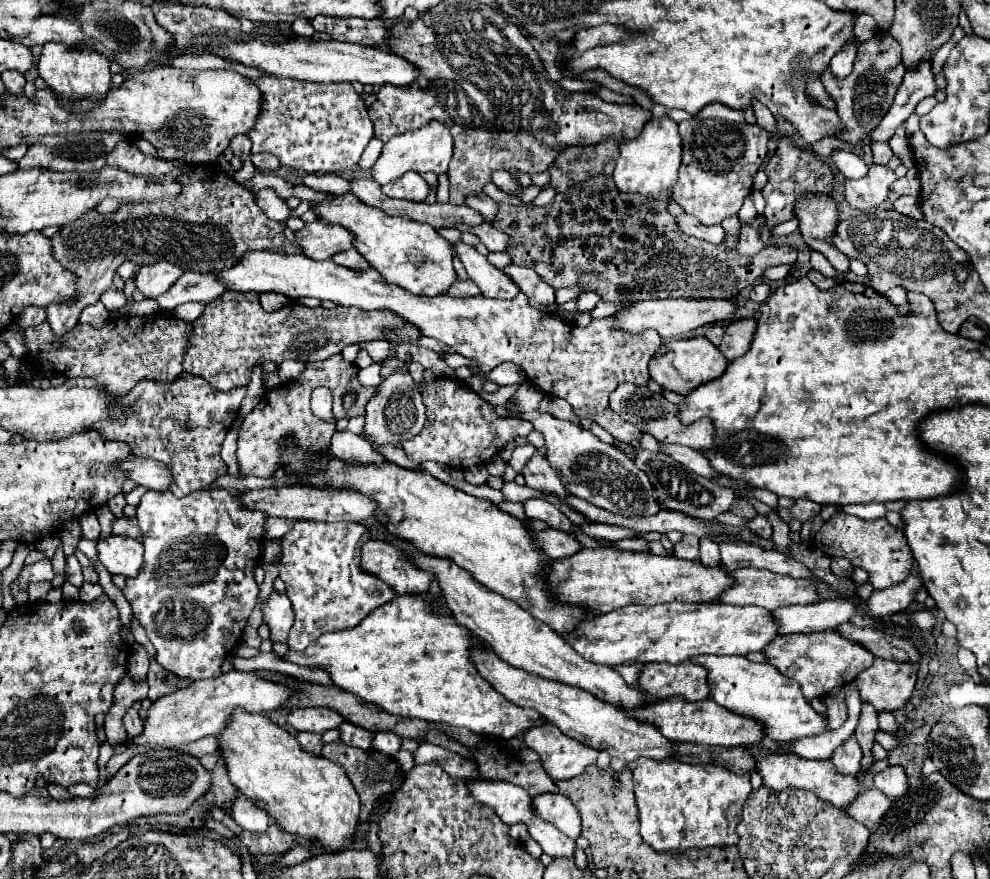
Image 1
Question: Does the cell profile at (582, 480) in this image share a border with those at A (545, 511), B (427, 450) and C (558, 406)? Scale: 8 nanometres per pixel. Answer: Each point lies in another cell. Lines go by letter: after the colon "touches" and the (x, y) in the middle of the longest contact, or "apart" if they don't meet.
A: apart
B: touches (523, 419)
C: touches (552, 414)

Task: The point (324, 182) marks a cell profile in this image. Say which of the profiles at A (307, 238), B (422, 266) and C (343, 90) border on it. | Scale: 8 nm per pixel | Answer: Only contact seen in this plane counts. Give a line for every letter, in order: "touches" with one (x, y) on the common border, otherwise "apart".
A: apart
B: touches (341, 193)
C: touches (321, 172)

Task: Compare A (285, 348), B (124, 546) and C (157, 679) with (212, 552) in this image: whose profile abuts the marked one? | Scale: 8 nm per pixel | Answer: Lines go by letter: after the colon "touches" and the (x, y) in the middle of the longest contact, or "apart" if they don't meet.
A: apart
B: touches (142, 560)
C: touches (170, 671)

